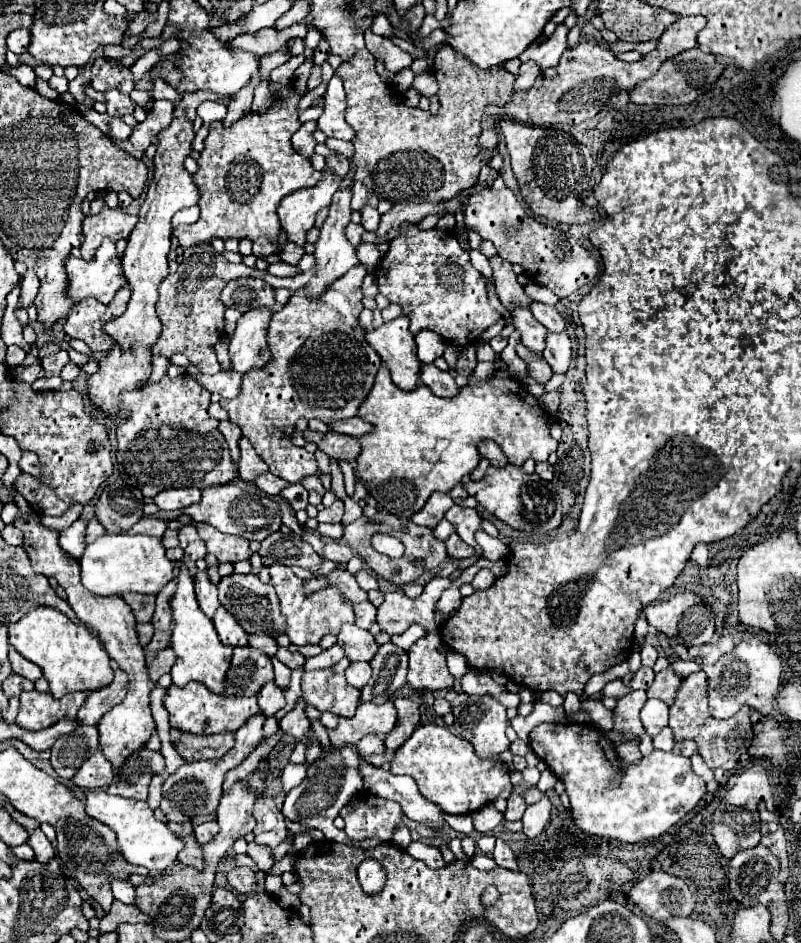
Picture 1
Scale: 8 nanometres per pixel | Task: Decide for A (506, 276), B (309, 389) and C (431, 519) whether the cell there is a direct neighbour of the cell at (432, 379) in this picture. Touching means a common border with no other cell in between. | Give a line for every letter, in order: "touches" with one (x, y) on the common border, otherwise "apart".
A: apart
B: apart
C: apart

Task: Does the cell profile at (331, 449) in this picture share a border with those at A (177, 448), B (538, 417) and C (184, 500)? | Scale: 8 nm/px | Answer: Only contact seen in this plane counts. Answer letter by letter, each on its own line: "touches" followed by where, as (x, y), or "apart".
A: apart
B: touches (359, 452)
C: apart

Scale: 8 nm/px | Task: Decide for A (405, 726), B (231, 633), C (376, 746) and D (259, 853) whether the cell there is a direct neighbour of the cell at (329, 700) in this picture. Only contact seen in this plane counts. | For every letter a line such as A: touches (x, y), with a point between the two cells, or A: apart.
A: apart
B: apart
C: apart
D: apart

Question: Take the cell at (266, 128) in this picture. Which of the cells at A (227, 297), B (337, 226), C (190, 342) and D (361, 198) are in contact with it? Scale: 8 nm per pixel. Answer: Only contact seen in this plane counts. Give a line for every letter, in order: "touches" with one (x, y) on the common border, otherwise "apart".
A: apart
B: apart
C: touches (197, 244)
D: apart

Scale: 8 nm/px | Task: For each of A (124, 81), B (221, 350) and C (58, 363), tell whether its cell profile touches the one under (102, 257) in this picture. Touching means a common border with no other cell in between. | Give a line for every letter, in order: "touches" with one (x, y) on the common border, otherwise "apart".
A: apart
B: apart
C: apart

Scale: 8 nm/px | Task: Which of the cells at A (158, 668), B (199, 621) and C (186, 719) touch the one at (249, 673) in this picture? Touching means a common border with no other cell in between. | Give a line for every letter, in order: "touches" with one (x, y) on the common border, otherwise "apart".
A: apart
B: touches (227, 669)
C: touches (238, 696)

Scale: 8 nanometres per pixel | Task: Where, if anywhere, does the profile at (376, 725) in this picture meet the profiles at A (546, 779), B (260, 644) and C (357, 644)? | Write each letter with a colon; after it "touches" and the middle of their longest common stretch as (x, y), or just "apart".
A: apart
B: apart
C: apart

